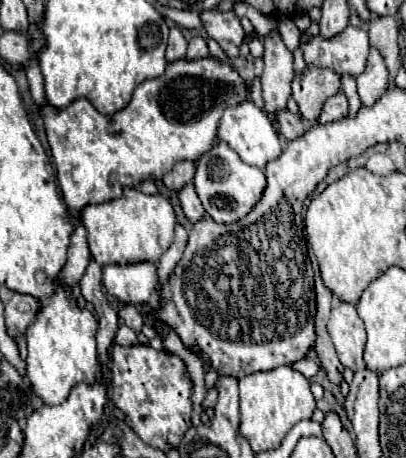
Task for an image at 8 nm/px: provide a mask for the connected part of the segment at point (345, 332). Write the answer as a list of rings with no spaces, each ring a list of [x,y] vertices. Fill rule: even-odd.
[[[337,302],[331,310],[327,328],[341,364],[351,370],[365,368],[365,362],[363,362],[365,326],[355,310],[355,304]]]

